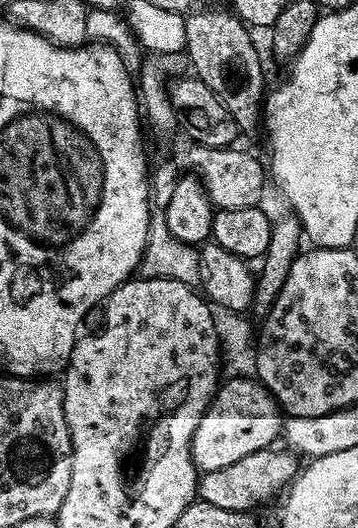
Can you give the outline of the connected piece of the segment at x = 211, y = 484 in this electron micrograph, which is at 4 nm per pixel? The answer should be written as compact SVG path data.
M286 448L258 450L234 464L228 464L226 468L217 468L217 472L203 474L199 480L197 498L198 501L214 504L217 508L247 512L252 509L250 506L255 506L258 502L267 502L271 497L274 499L282 495L300 469L300 459Z

